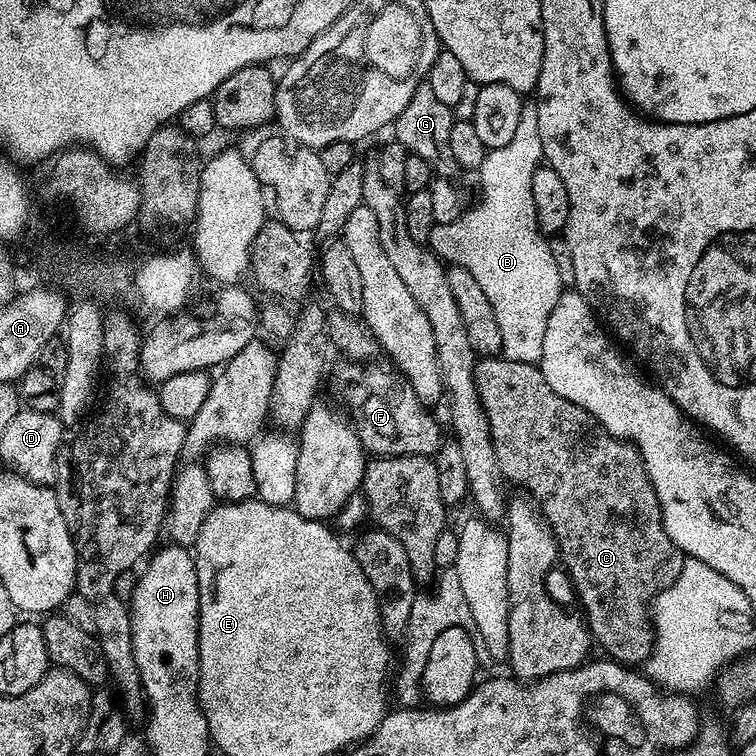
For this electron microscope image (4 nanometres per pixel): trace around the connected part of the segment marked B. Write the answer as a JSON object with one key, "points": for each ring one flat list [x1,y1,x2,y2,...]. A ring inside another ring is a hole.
{"points":[[528,102,522,110,518,130,514,130,514,138,510,138,506,146,498,146,484,153,484,161,478,169,480,184,484,187,484,197,473,208,471,205,461,212,454,223,437,224,427,243,427,247,437,254,442,254,445,261,452,260,448,262,468,268,470,274,474,274,478,286,482,286,486,298,490,298,490,306,494,306,494,318,498,318,498,330,502,330,500,351,503,359,535,365,539,365,542,358,542,338,546,338,546,322,550,318,550,310,554,310,562,291,551,246,542,235,540,227,536,225,532,179,543,160,544,151,542,138,538,134,536,105]]}

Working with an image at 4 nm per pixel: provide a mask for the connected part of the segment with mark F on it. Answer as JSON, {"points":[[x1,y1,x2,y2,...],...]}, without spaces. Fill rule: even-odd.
{"points":[[377,362,340,363,344,364,340,364,336,368,336,392,340,395,341,400,339,403,350,413,351,419,354,421,356,436,360,439,360,445,364,447,365,453,376,458,381,456,435,457,436,451,440,449,442,443,440,428,436,425,435,418,428,413,431,411,421,404,418,394,414,394,408,381,399,372,392,370,388,373,382,365,376,364]]}

